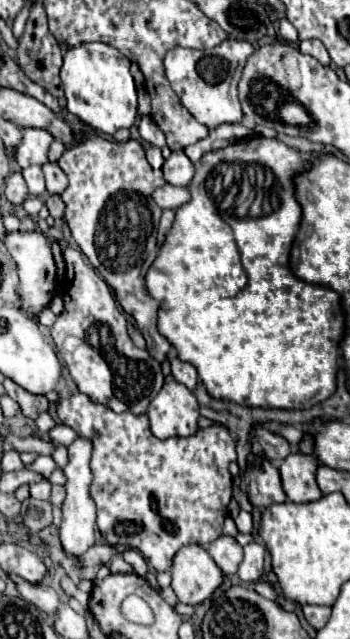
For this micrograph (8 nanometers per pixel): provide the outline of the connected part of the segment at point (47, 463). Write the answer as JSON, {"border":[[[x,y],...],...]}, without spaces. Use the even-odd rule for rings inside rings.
{"border":[[[38,456],[38,458],[36,458],[36,462],[28,466],[28,470],[34,470],[34,472],[38,472],[38,474],[46,476],[46,478],[52,474],[52,470],[54,470],[54,468],[56,468],[56,462],[54,462],[52,458],[48,458],[48,456]]]}

